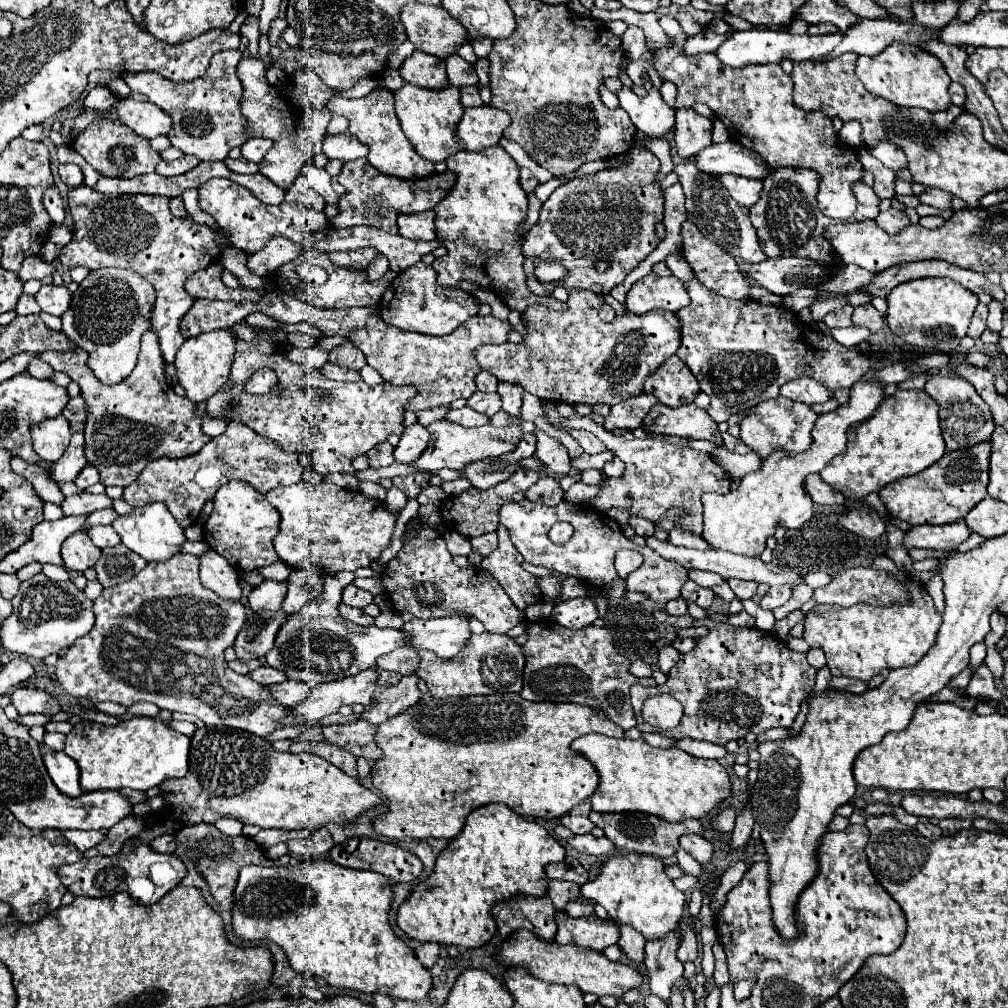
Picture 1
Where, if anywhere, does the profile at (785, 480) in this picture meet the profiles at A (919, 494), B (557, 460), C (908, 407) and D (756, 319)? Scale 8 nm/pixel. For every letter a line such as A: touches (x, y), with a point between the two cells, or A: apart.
A: apart
B: apart
C: touches (848, 428)
D: touches (854, 384)

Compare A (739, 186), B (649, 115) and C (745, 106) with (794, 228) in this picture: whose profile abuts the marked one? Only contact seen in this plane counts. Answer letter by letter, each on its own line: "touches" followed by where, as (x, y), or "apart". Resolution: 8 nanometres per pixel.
A: touches (760, 194)
B: apart
C: touches (817, 187)

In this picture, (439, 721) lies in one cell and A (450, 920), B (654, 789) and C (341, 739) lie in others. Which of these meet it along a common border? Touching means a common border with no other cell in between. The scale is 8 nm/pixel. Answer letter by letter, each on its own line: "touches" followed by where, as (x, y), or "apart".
A: touches (492, 803)
B: touches (589, 759)
C: touches (377, 746)

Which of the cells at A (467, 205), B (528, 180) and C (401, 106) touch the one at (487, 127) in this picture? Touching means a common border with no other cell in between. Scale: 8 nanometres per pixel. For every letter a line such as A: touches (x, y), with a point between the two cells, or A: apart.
A: touches (479, 150)
B: apart
C: touches (455, 129)

